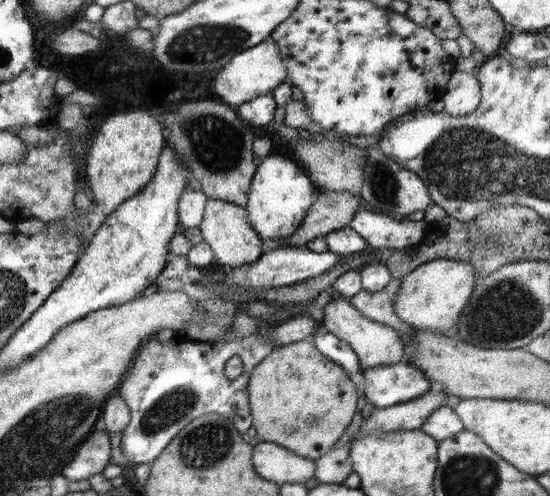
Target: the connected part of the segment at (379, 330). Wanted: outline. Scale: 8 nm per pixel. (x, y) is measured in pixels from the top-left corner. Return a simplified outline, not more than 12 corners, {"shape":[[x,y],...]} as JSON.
{"shape":[[336,294],[322,331],[367,367],[408,362],[401,335]]}

